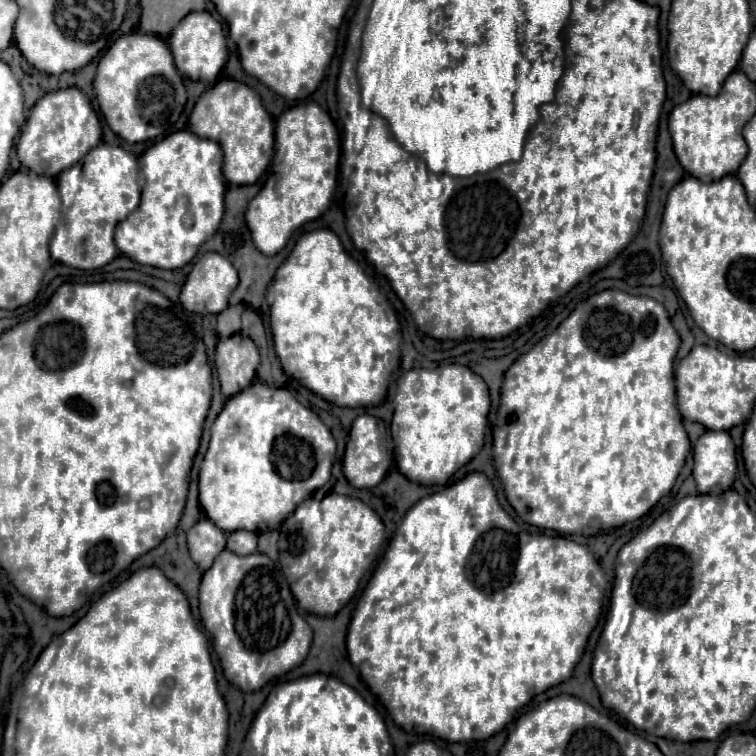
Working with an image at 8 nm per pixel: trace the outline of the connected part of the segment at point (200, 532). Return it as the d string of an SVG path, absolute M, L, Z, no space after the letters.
M204 518L188 530L188 550L192 560L202 568L208 570L214 558L226 548L226 534L212 524L212 520Z

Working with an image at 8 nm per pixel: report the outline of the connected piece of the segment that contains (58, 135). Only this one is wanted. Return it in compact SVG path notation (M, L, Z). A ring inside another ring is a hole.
M78 88L54 90L44 94L30 110L26 128L22 130L16 144L16 154L26 168L34 170L40 176L56 178L62 170L80 162L88 154L88 150L98 146L100 136L102 128L98 114L92 110L88 96Z

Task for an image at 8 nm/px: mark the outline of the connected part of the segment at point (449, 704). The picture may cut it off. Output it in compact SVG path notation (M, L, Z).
M472 472L460 482L444 488L442 492L436 492L418 500L406 512L404 520L400 522L400 526L396 528L388 544L384 558L376 566L368 582L368 588L364 590L362 598L356 604L356 610L352 614L352 622L348 628L346 648L348 648L350 662L358 668L362 680L382 700L382 704L388 708L390 716L402 730L430 732L436 738L442 738L446 742L486 740L494 736L496 732L500 732L510 722L514 712L522 708L524 704L528 704L536 694L542 694L548 688L558 686L560 682L572 676L572 670L578 664L586 648L588 636L598 622L604 590L606 590L604 570L598 564L598 576L596 576L596 558L586 546L580 546L574 540L560 538L560 536L528 534L516 524L512 516L508 516L502 510L490 480L482 472Z

